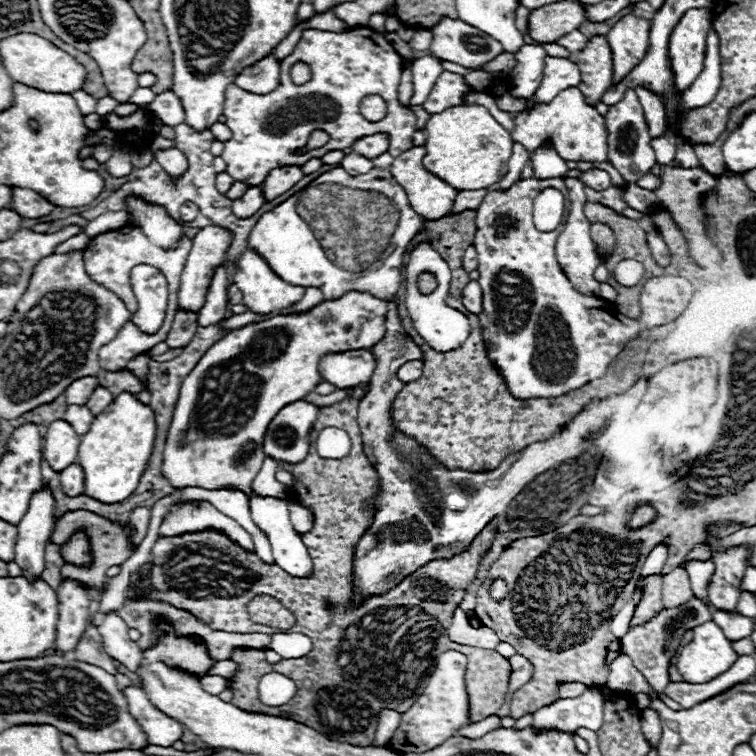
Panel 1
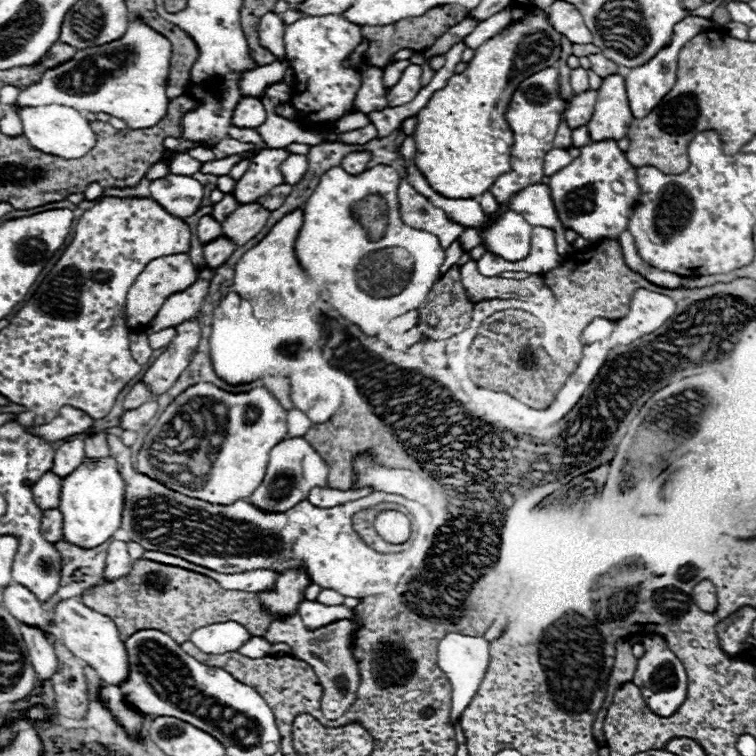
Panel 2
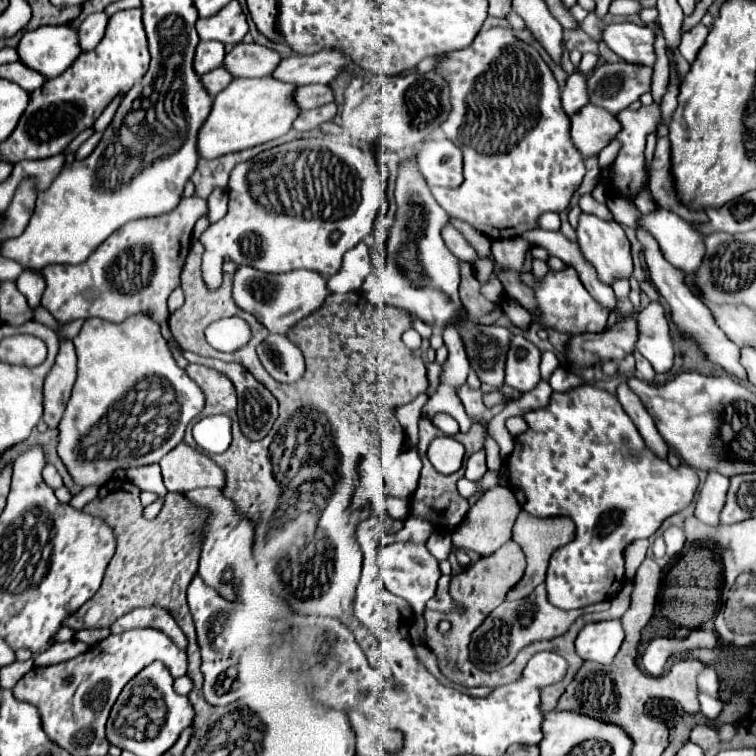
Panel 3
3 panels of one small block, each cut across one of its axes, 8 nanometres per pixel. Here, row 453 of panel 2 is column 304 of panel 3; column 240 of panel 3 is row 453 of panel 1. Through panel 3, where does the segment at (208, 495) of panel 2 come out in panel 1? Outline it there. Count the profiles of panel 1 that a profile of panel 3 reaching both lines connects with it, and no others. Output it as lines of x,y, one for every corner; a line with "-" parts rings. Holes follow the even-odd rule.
346,292
342,298
338,300
324,300
322,304
318,304
314,310
310,310
308,314
304,316
274,316
270,320
264,320
264,322
256,322
256,324
248,324
244,328
238,328
238,330
232,330
230,334
226,334
220,342
216,342
204,358
200,358
200,362
196,364
196,368
188,374
188,378
182,382
182,388
180,388
180,396
178,396
178,402
176,402
176,408
174,408
174,416
172,416
172,422
170,422
170,428
168,428
168,436
166,436
166,444
164,444
164,460
162,460
162,472
164,472
164,478
174,486
174,488
188,488
188,486
196,486
196,488
206,488
206,490
222,490
222,488
228,488
228,490
240,490
248,496
254,496
254,490
252,490
252,480
254,476
260,472
262,464
264,464
264,436
266,436
266,430
268,430
268,424
272,422
272,418
276,416
276,412
280,412
280,408
284,408
284,404
292,404
296,400
302,400
308,392
314,390
314,386
322,380
320,374
318,374
318,362
324,354
330,354
330,352
346,352
346,350
360,350
360,348
370,348
374,346
376,342
380,342
384,338
384,332
386,332
386,312
388,312
388,304
380,298
374,298
370,294
362,294
362,292

